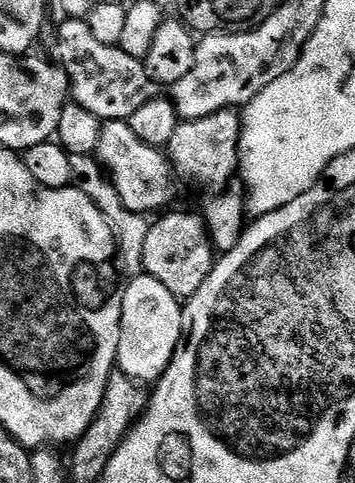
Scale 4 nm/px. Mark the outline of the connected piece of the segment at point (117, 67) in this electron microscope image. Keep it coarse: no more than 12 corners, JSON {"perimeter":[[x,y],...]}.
{"perimeter":[[65,17],[56,60],[72,100],[102,122],[126,120],[134,58]]}

